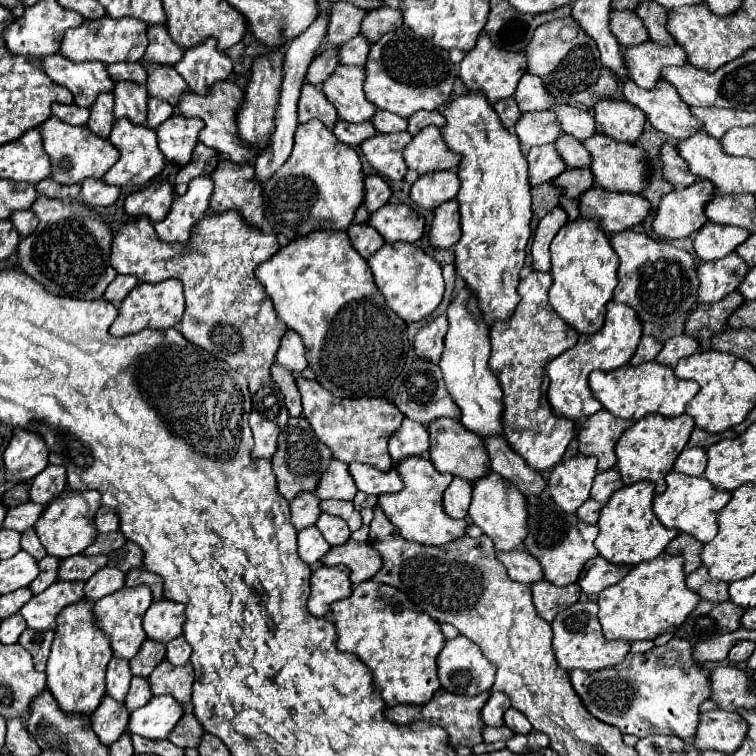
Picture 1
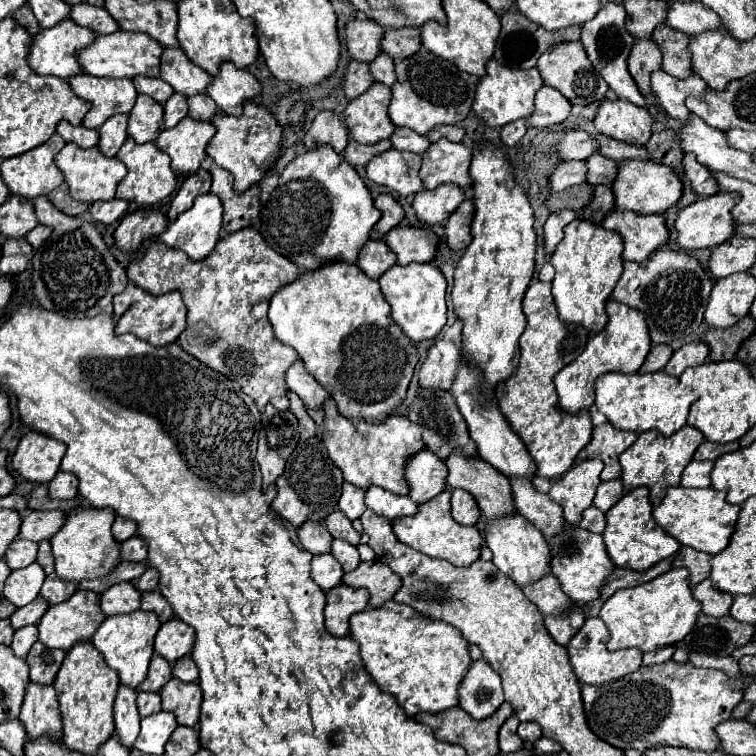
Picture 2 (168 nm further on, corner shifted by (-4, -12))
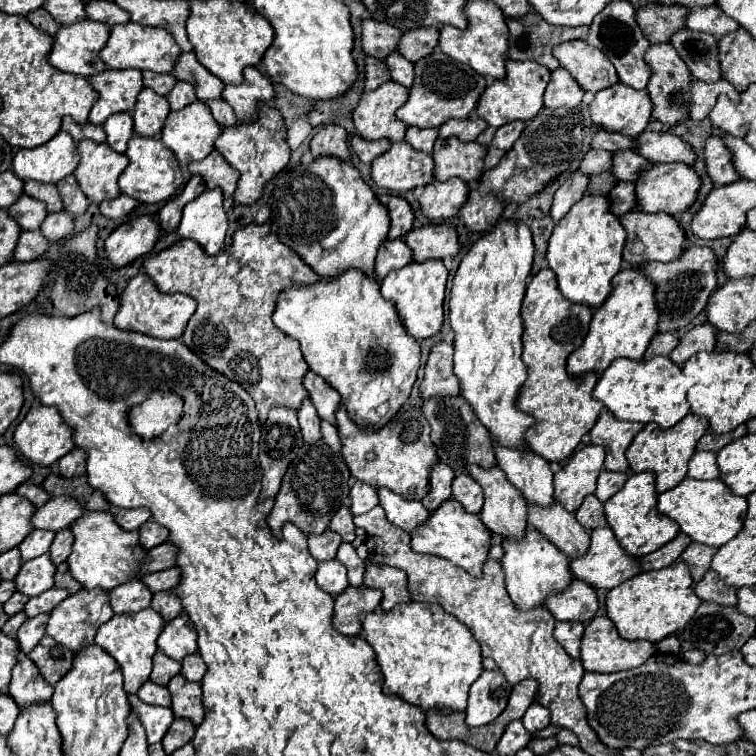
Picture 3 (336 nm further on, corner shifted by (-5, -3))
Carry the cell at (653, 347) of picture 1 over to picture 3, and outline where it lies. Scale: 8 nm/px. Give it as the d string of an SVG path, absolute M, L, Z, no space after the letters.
M658 333L654 335L650 347L644 353L644 359L652 359L656 355L668 355L678 345L678 337L674 333Z

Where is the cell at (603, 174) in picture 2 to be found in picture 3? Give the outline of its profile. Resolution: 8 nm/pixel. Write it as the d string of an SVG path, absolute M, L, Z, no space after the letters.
M626 149L618 151L612 157L612 173L618 181L636 181L638 175L650 165L644 157L640 157L636 151Z

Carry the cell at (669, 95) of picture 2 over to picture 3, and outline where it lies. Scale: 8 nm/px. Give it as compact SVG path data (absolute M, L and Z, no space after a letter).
M692 79L688 89L690 89L688 115L690 119L696 119L696 121L708 117L710 107L716 103L720 93L726 93L730 99L738 99L738 91L726 79L718 79L716 83L704 83L704 81Z

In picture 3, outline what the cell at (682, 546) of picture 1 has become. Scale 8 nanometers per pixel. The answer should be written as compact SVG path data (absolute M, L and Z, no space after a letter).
M690 543L686 547L686 551L680 555L680 559L690 567L690 573L692 573L692 579L694 583L698 579L702 579L702 575L710 569L710 561L714 557L718 549L716 547L710 547L710 545L702 545L702 543Z

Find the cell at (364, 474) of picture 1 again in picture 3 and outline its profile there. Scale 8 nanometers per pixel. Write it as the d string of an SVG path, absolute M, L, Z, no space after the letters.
M386 487L378 489L378 497L380 497L380 505L386 511L388 521L394 523L396 527L400 527L404 531L412 531L418 523L426 521L428 509L420 501L406 499Z

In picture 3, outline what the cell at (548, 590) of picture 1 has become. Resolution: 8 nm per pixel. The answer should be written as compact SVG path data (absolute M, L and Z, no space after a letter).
M558 621L554 627L556 641L574 659L580 659L580 637L582 637L582 633L584 633L584 623L576 623L576 621Z

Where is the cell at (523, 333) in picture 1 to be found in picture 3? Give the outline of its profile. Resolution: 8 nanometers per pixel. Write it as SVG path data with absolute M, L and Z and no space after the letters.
M542 269L528 285L522 305L522 319L522 361L528 367L528 379L518 393L516 407L522 413L534 417L534 425L526 433L528 447L550 463L562 463L578 447L580 439L594 427L602 411L602 403L592 395L598 375L590 372L580 379L574 379L566 373L566 359L574 349L582 345L586 337L586 327L592 319L592 309L564 299L558 289L554 271Z

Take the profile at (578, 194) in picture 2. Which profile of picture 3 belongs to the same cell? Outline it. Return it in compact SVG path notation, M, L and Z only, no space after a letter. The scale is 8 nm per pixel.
M606 171L606 173L598 173L598 175L590 175L590 183L586 189L586 195L608 195L608 191L614 187L616 177Z

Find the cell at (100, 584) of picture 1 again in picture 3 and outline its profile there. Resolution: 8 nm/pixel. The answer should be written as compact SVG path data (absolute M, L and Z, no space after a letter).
M130 579L108 591L114 613L136 613L150 607L152 593L140 579Z

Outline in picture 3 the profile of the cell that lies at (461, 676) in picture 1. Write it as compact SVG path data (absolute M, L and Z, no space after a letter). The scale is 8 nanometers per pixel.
M500 669L482 671L472 683L466 707L466 725L478 727L494 721L508 703L512 685L506 681Z

